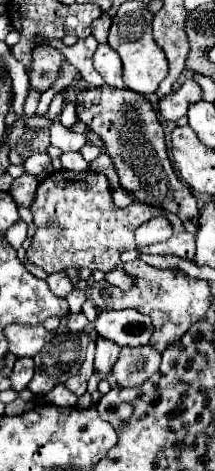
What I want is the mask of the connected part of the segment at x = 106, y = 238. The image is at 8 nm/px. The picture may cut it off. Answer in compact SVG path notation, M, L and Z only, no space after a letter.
M59 170L49 174L37 188L35 202L31 202L31 212L33 212L33 222L37 224L37 232L33 236L31 248L27 250L27 258L31 264L43 268L49 274L65 270L69 266L109 272L117 266L119 256L125 250L139 250L147 254L173 254L183 258L193 258L195 254L195 236L183 228L177 216L171 216L171 226L173 226L171 240L153 244L153 248L137 246L133 238L135 230L149 218L155 218L159 214L169 214L169 212L133 202L123 210L123 216L121 216L121 210L117 216L117 208L111 202L111 188L107 178L91 170L87 172Z

